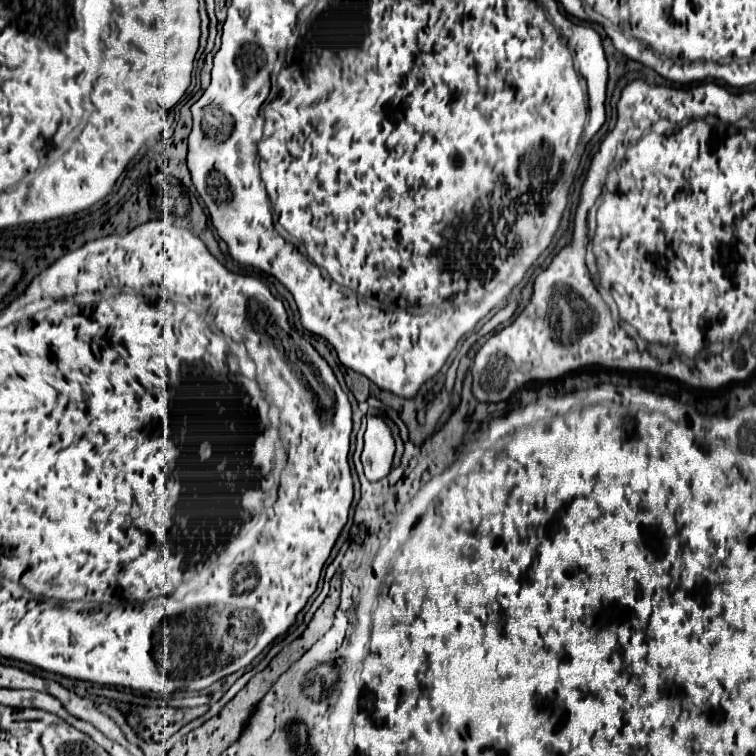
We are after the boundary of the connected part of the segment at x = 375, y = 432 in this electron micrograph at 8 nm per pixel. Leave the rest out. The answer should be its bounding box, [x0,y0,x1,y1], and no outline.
[362,416,394,482]

